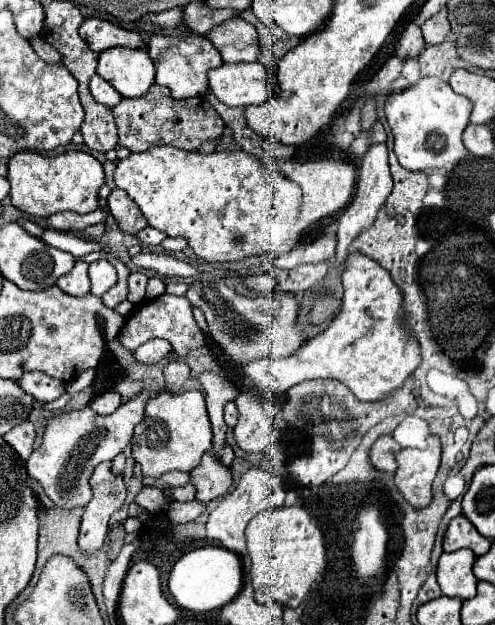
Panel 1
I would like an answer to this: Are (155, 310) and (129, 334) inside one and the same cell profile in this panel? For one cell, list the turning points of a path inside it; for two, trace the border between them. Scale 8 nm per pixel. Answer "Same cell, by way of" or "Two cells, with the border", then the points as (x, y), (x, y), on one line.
Same cell, by way of (133, 323)

